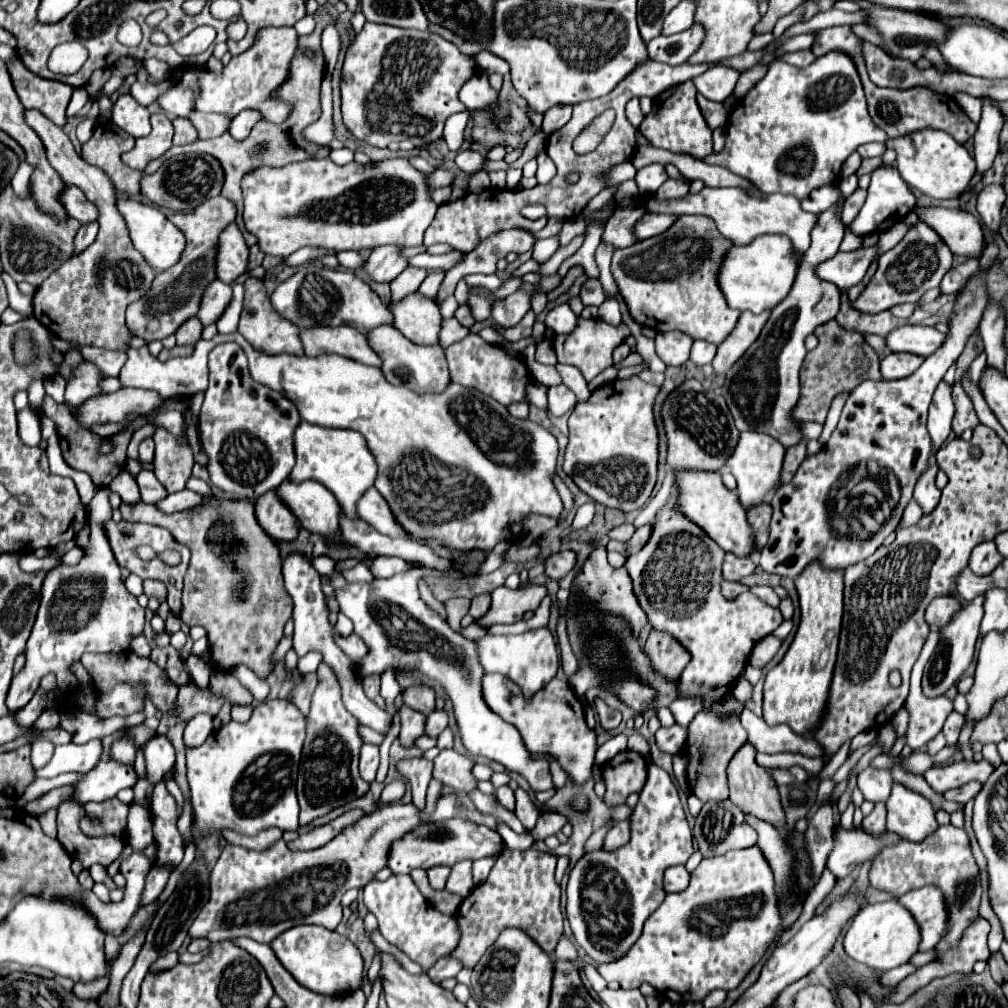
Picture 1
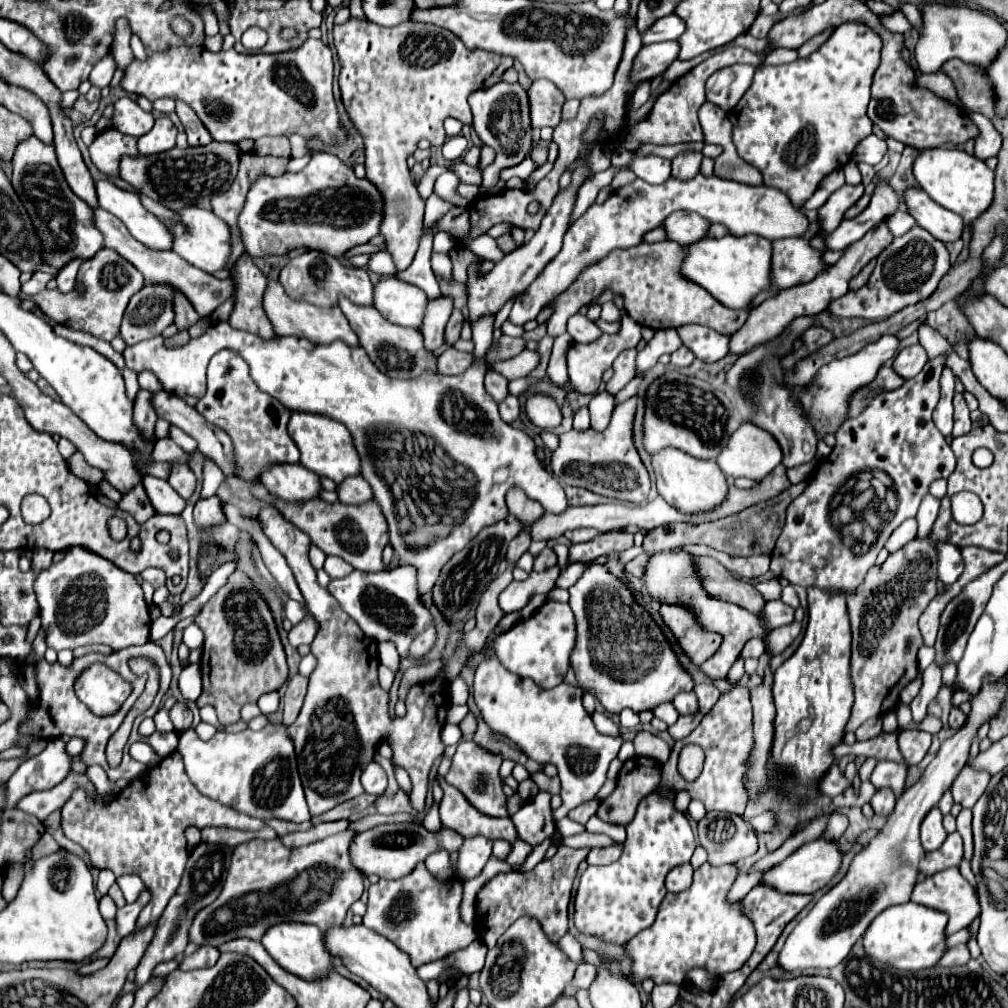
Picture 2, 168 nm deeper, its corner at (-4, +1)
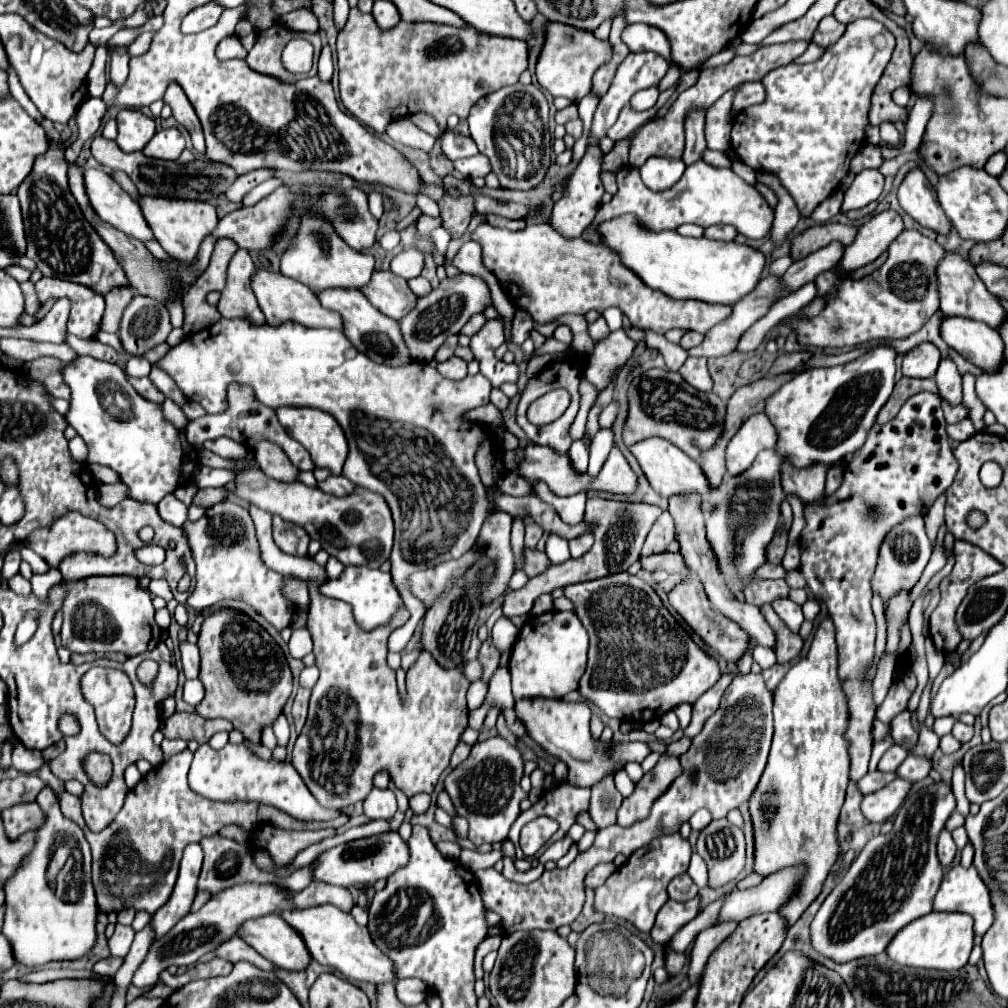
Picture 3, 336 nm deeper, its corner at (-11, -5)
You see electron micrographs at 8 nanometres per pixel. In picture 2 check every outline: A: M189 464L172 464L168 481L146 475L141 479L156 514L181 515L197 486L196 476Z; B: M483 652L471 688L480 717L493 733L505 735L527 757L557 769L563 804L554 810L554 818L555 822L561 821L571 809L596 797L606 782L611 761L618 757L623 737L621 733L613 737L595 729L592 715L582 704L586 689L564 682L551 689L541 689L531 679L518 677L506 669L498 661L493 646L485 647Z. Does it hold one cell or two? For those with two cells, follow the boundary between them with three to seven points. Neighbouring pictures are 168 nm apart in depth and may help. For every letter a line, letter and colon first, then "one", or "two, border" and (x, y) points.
A: two, border (168, 481), (168, 484), (185, 500)
B: one

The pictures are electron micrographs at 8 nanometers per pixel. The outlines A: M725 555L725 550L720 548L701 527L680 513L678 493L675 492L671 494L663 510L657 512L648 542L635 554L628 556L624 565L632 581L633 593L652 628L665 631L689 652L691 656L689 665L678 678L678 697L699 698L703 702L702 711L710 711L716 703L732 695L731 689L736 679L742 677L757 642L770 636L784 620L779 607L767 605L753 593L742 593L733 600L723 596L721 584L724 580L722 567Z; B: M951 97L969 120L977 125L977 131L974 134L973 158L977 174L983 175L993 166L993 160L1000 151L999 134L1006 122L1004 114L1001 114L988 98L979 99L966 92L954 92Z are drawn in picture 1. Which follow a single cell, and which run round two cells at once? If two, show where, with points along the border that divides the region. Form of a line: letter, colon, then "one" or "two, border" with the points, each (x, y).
A: one
B: two, border (982, 99), (981, 114), (977, 125)

